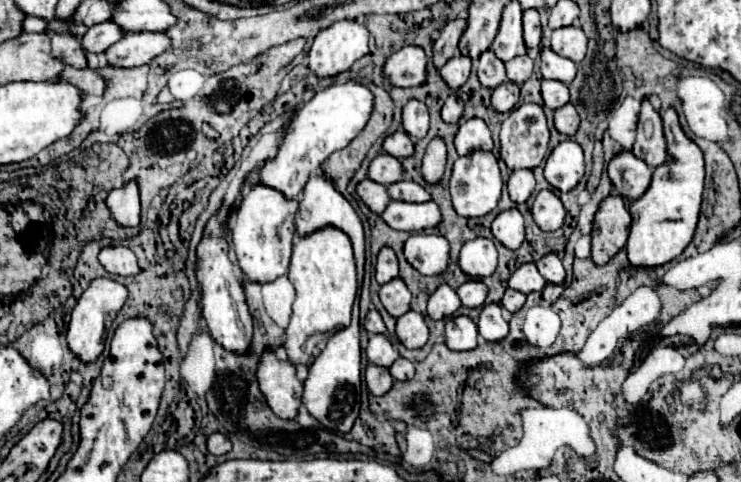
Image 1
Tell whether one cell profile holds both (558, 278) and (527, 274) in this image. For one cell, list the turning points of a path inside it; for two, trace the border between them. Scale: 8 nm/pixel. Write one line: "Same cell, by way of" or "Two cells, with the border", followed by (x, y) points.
Two cells, with the border (535, 262), (538, 271), (540, 272), (540, 275), (544, 277), (547, 283)

